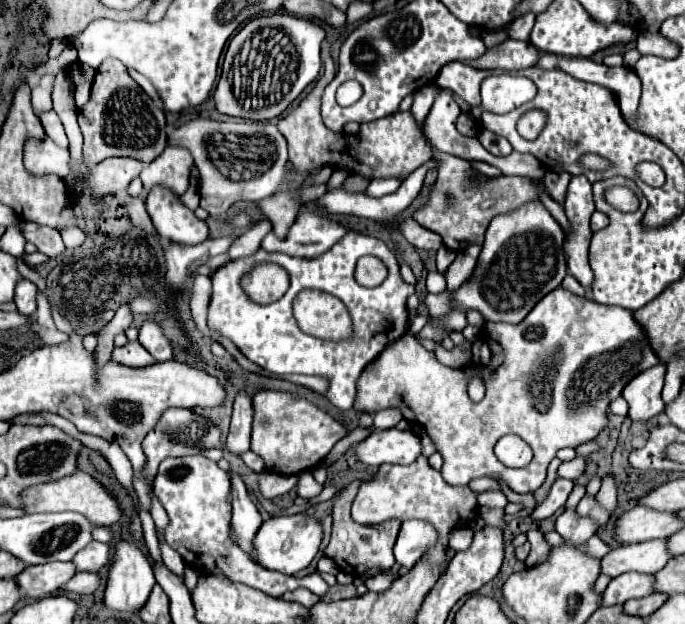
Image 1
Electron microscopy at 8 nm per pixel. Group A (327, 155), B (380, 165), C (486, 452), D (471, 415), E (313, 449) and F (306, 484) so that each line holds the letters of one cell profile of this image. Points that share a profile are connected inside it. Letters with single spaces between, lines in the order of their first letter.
A B
C D
E
F

